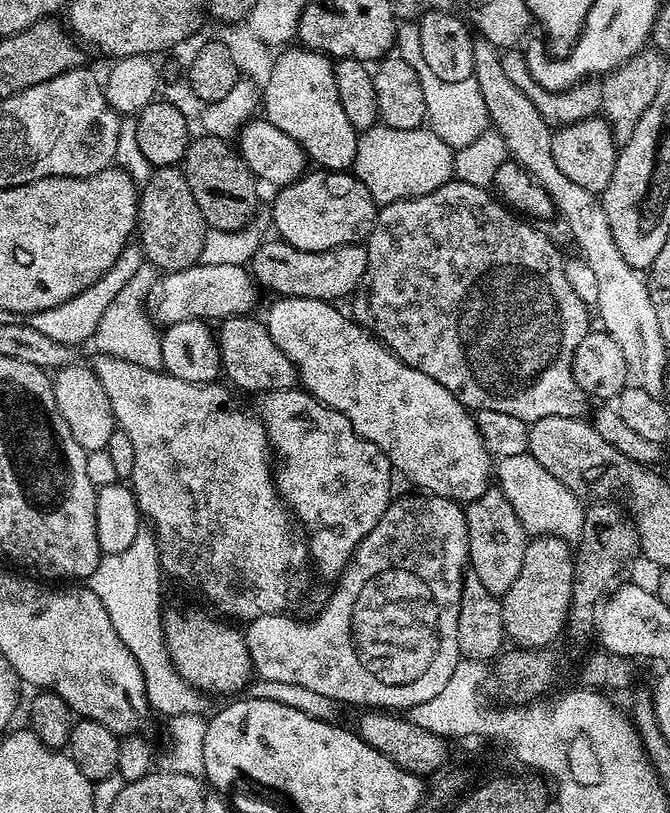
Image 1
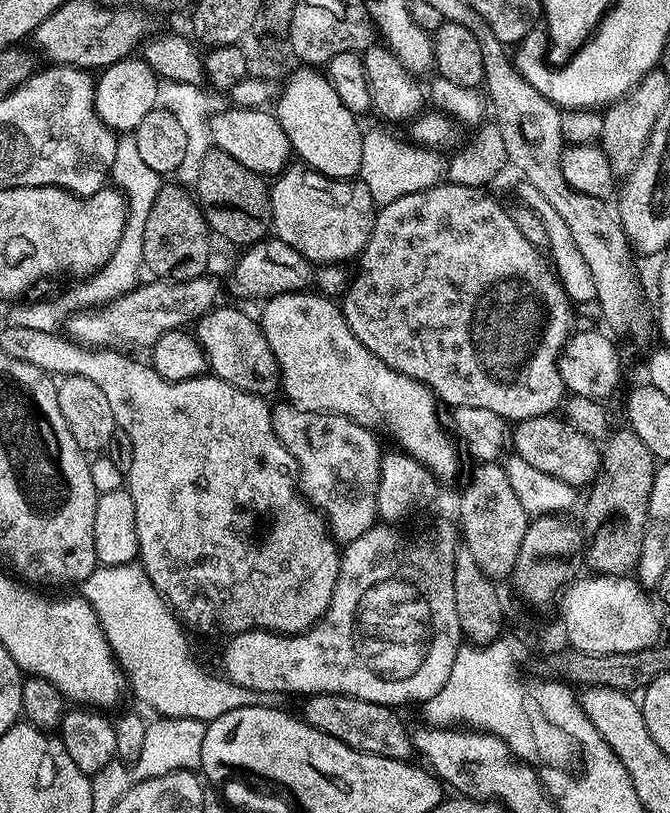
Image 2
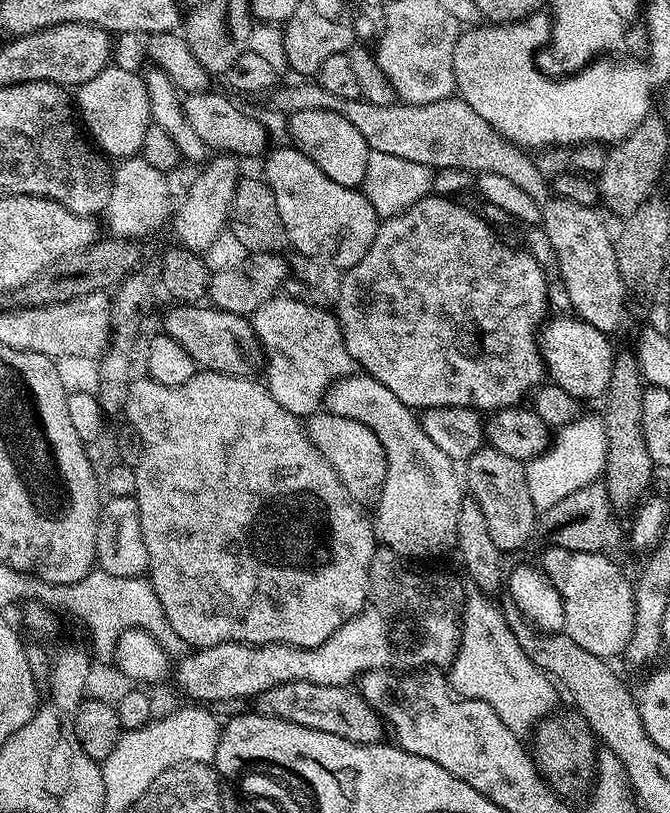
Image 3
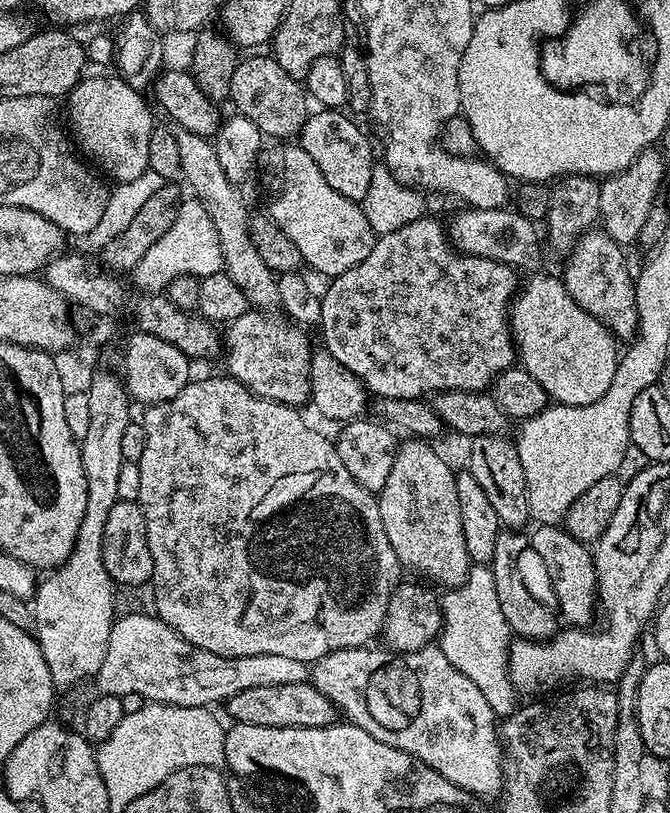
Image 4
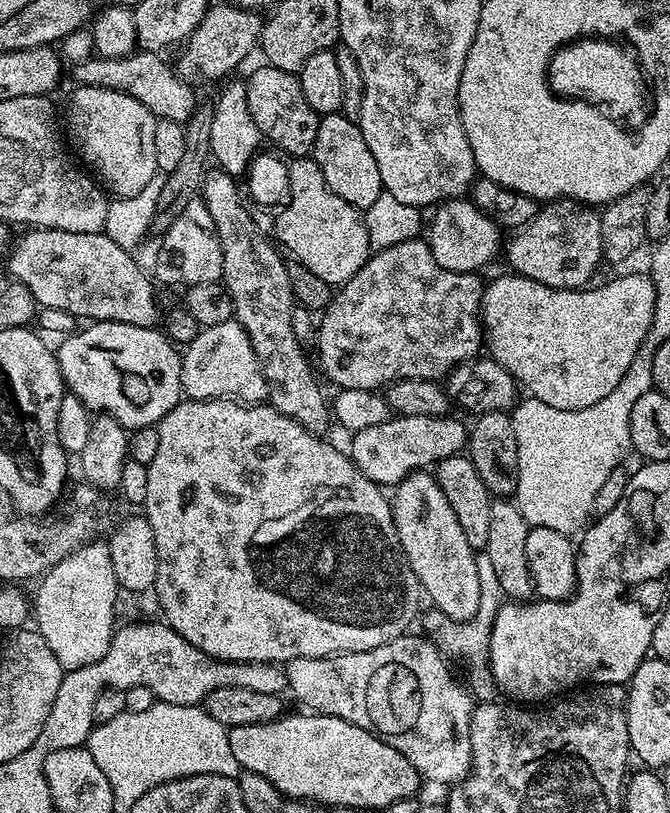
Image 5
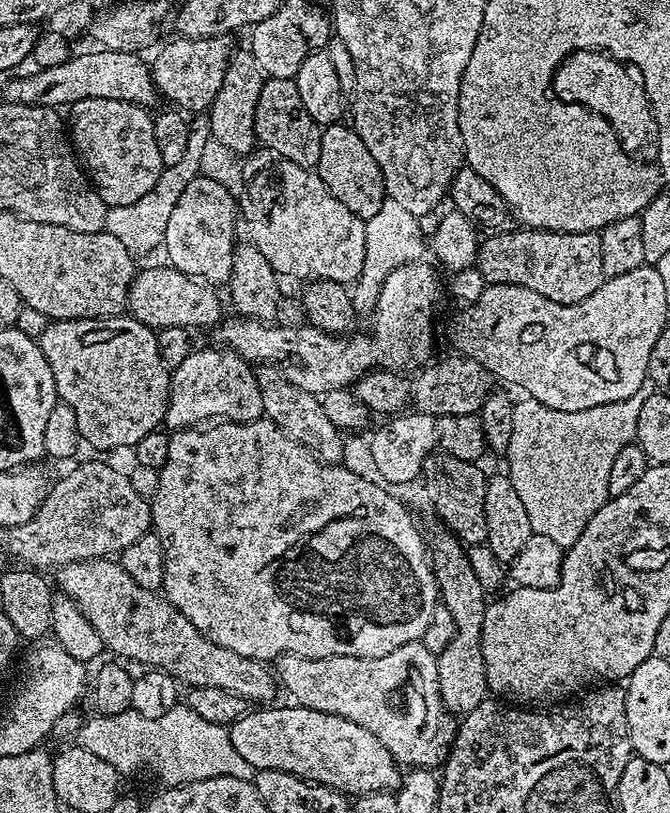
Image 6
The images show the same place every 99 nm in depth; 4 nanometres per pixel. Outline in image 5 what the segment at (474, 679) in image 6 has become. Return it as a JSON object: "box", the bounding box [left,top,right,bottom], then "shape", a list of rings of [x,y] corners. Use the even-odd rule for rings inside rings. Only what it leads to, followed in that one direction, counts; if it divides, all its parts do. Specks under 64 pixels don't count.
{"box":[391,470,480,622],"shape":[[[426,470],[412,472],[405,477],[400,485],[395,487],[391,499],[392,517],[395,520],[395,532],[399,536],[400,548],[406,554],[407,562],[419,578],[421,589],[437,609],[450,618],[464,622],[475,616],[480,604],[480,582],[478,582],[478,570],[476,569],[476,550],[470,546],[446,494],[442,493],[437,485],[435,475]]]}

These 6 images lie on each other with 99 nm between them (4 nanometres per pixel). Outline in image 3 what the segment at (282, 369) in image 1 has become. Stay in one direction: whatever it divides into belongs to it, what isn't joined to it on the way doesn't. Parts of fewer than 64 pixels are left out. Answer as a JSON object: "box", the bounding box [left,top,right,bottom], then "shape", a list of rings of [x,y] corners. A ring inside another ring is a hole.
{"box":[163,303,265,378],"shape":[[[177,303],[176,308],[172,308],[164,316],[163,335],[174,338],[188,354],[194,358],[197,369],[205,372],[217,372],[218,374],[230,374],[231,376],[246,376],[249,378],[257,375],[256,371],[265,367],[264,348],[260,344],[260,339],[256,337],[256,331],[252,325],[251,319],[238,314],[230,314],[230,310],[222,310],[205,306],[203,303],[194,304]]]}

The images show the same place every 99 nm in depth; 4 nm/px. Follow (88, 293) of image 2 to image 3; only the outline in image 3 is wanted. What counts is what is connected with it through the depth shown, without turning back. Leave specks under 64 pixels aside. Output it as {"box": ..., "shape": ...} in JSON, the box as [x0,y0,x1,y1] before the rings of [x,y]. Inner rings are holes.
{"box":[102,155,174,241],"shape":[[[143,155],[129,156],[115,165],[112,174],[110,202],[105,206],[102,220],[108,223],[109,237],[139,241],[139,236],[148,236],[155,228],[165,227],[174,201],[167,186],[167,175],[162,170],[154,170]]]}

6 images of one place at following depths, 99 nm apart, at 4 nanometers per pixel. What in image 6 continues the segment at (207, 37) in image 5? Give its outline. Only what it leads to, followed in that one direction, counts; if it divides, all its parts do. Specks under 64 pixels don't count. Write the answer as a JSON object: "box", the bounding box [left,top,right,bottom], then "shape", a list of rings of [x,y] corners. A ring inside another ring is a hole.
{"box":[150,35,234,114],"shape":[[[227,35],[223,36],[211,36],[210,38],[175,38],[176,40],[172,40],[169,42],[168,45],[165,46],[164,49],[161,50],[160,53],[156,56],[156,61],[151,61],[150,67],[152,70],[152,81],[156,83],[156,89],[159,92],[161,97],[164,96],[166,99],[169,100],[169,105],[175,106],[177,109],[183,110],[185,113],[188,114],[200,114],[203,113],[205,110],[212,107],[212,103],[214,102],[214,98],[218,98],[218,86],[222,86],[222,78],[226,78],[226,66],[228,65],[228,60],[231,59],[233,51],[234,51],[234,44],[231,44],[229,37]]]}

